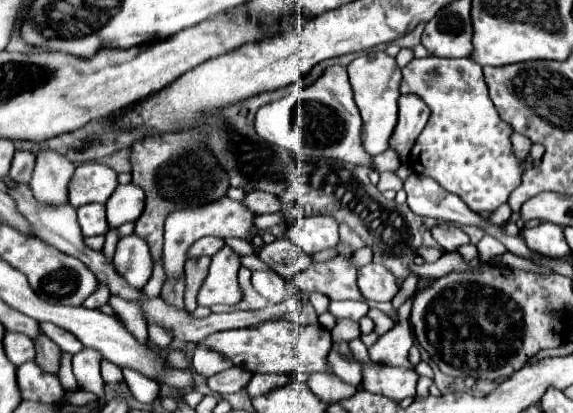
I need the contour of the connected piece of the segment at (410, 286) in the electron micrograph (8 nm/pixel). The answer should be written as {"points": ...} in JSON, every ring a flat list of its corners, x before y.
{"points":[[413,274,405,280,400,291,397,292,397,294,391,300,392,306,395,310,398,310,402,303,405,302,410,295,414,294,416,291,417,280,418,277]]}

